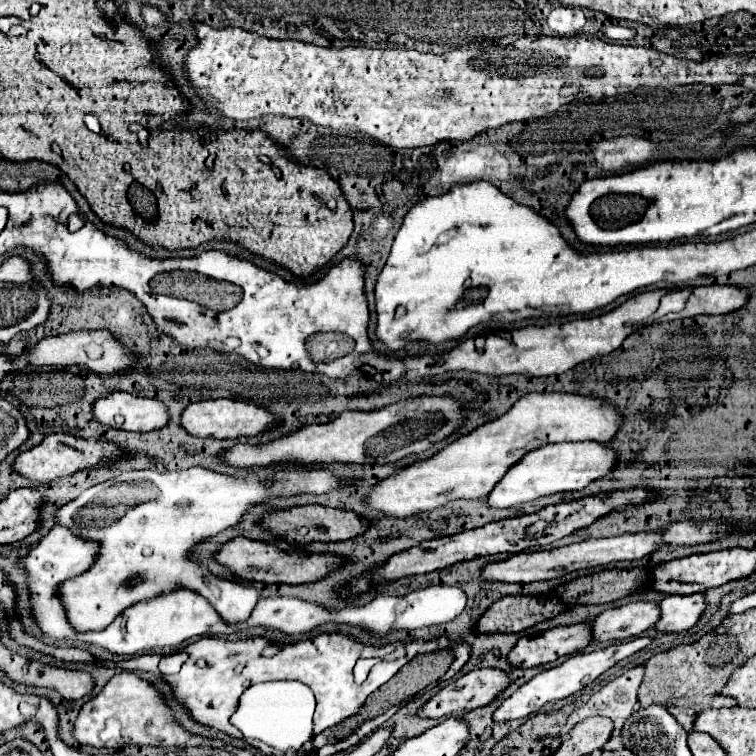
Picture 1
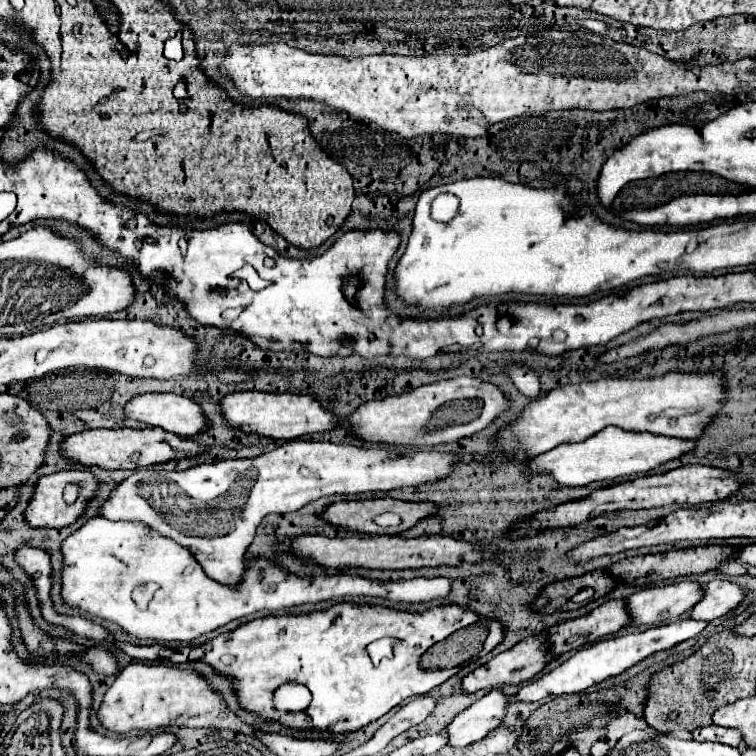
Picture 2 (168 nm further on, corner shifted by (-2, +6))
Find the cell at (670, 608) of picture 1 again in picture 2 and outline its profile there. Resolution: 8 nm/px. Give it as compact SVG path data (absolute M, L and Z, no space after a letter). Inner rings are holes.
M716 578L708 582L704 588L706 596L702 596L702 600L694 604L694 610L688 612L688 618L692 620L712 622L730 612L732 608L736 608L744 598L744 588L726 578Z

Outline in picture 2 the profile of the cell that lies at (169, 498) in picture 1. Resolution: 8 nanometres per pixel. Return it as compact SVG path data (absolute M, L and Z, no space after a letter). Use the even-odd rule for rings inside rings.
M290 440L258 458L196 464L180 472L138 468L110 492L98 508L98 516L106 520L142 522L158 534L176 540L192 552L212 580L232 588L246 574L242 556L266 514L294 512L328 494L420 486L444 478L456 460L458 456L454 452L438 450L364 450L330 442ZM248 474L256 474L256 478L244 482ZM240 476L242 490L236 484Z

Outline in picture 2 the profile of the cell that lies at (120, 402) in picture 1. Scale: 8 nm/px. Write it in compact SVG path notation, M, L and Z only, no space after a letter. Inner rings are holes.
M140 394L124 404L124 414L146 426L158 426L178 436L192 436L206 430L198 404L176 394Z

